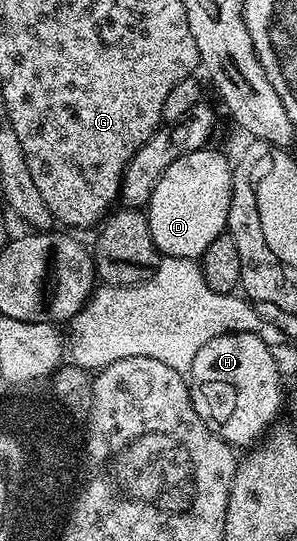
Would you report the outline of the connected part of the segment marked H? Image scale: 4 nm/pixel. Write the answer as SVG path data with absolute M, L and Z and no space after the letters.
M239 332L234 335L217 336L207 341L199 349L194 363L188 369L187 382L193 408L203 416L206 423L216 424L217 414L220 411L229 419L241 419L241 423L229 423L219 431L223 442L234 448L252 448L270 430L268 427L276 421L277 414L281 411L281 375L277 372L277 363L273 360L273 355L274 352L259 336L249 332Z

